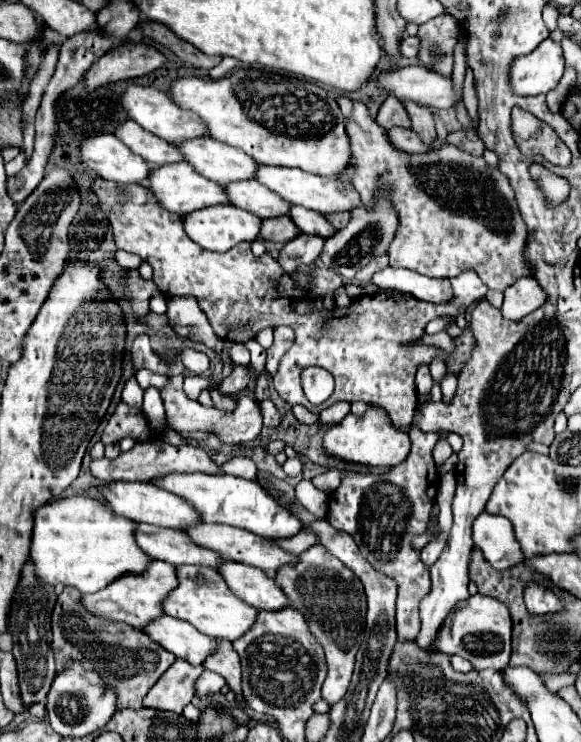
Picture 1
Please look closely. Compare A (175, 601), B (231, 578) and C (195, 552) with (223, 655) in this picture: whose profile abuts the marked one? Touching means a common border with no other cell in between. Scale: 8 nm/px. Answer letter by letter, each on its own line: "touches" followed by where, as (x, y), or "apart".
A: touches (226, 639)
B: apart
C: apart

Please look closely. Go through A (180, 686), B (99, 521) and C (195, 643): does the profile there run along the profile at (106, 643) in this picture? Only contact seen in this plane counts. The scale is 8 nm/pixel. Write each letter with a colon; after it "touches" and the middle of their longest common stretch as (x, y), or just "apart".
A: touches (156, 682)
B: touches (74, 588)
C: touches (157, 643)

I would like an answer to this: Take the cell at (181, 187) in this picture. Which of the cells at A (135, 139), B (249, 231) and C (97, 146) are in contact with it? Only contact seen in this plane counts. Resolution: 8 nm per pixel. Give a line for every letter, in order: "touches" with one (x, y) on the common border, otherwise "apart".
A: touches (167, 163)
B: touches (204, 207)
C: touches (147, 173)

